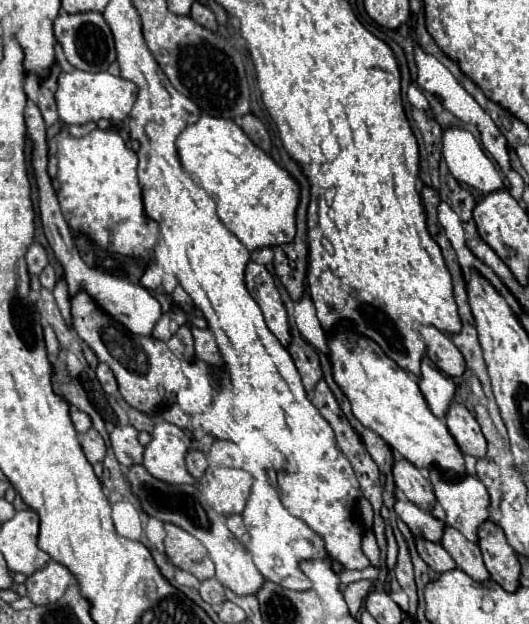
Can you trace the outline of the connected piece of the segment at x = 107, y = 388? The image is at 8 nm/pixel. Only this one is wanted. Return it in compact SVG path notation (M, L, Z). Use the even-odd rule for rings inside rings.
M98 364L96 376L98 376L98 382L100 382L100 386L102 386L102 390L104 390L106 394L116 394L116 392L118 392L116 378L114 378L112 370L110 370L106 364Z

